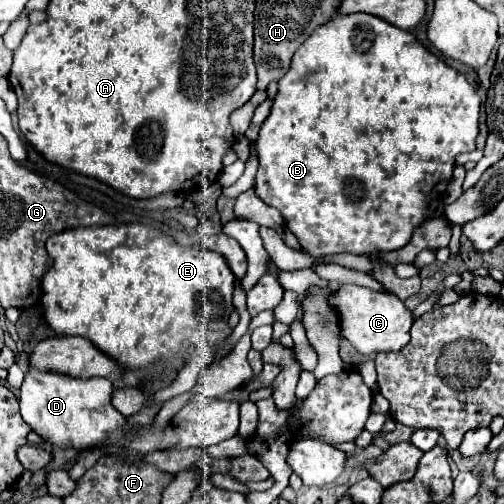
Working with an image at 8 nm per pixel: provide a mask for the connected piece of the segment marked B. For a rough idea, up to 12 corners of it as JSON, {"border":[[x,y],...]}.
{"border":[[367,13],[317,27],[255,143],[301,247],[405,247],[479,93]]}

